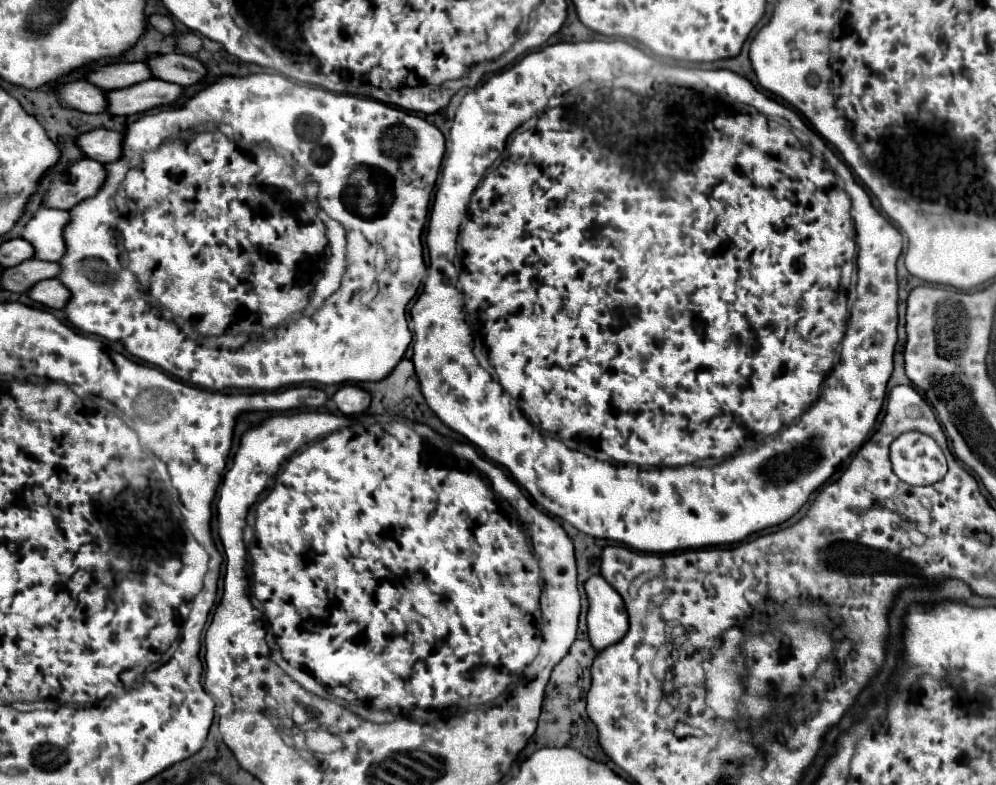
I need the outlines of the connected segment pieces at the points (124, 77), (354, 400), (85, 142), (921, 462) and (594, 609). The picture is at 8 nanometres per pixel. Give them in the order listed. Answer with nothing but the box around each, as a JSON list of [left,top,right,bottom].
[[88,63,152,91],[334,385,370,415],[80,129,124,163],[890,433,946,485],[584,575,628,651]]

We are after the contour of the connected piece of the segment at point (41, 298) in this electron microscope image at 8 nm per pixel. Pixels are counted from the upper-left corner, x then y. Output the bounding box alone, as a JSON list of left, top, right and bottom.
[28,279,72,309]

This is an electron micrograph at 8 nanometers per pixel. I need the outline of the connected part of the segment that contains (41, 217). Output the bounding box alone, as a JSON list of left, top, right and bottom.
[20,209,70,261]

